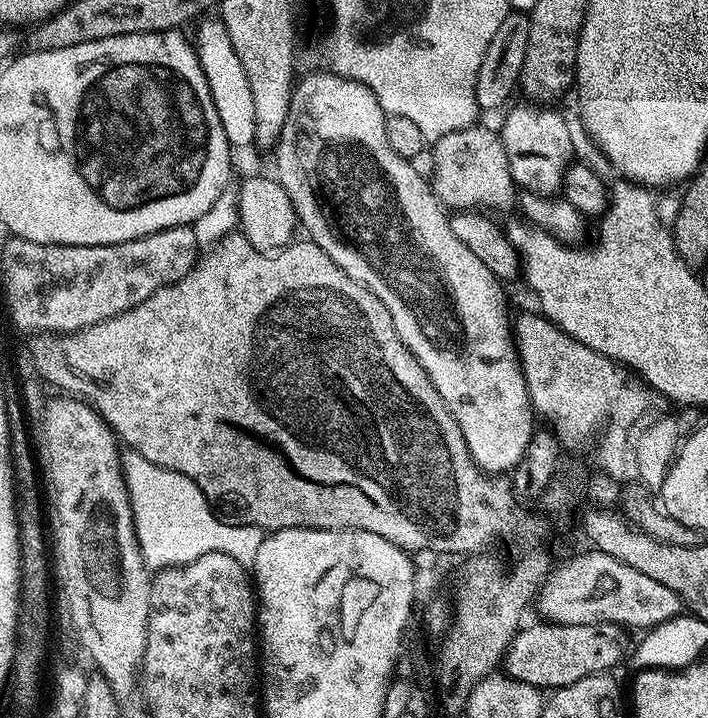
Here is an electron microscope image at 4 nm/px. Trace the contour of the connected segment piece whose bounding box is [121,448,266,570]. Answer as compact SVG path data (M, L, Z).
M129 448L121 453L121 473L131 502L140 553L149 569L183 567L208 553L228 554L246 570L255 565L265 531L243 522L236 523L238 526L223 523L214 514L209 497L192 479L155 466Z

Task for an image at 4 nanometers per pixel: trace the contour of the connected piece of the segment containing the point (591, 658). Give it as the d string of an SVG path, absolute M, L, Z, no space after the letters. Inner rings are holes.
M543 623L521 627L513 636L502 661L503 671L512 679L541 690L555 690L570 686L570 682L578 682L578 678L607 673L623 656L625 659L625 633L621 625Z

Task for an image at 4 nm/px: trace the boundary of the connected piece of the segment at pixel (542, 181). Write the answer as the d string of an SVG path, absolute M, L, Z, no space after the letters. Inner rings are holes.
M536 102L523 103L513 103L503 113L504 125L498 128L500 141L506 150L512 181L517 189L543 196L555 196L561 191L560 182L565 169L574 160L572 132L568 129L567 122L552 109L555 107L541 106Z

